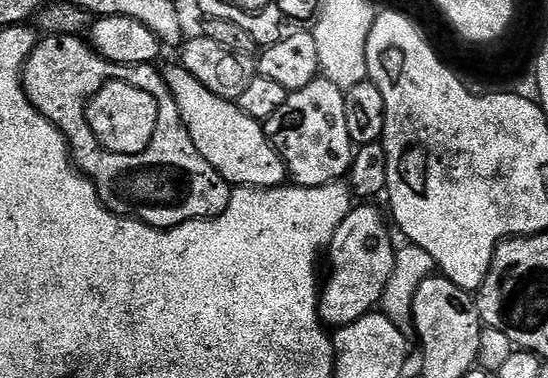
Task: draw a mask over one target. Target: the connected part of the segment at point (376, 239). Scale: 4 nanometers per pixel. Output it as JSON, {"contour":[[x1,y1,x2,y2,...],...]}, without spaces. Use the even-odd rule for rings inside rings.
{"contour":[[358,204,336,228,328,247,330,279,325,279,318,300,318,317,327,327,352,324,381,303,385,285,393,274,396,251,388,222,387,226,374,204]]}

